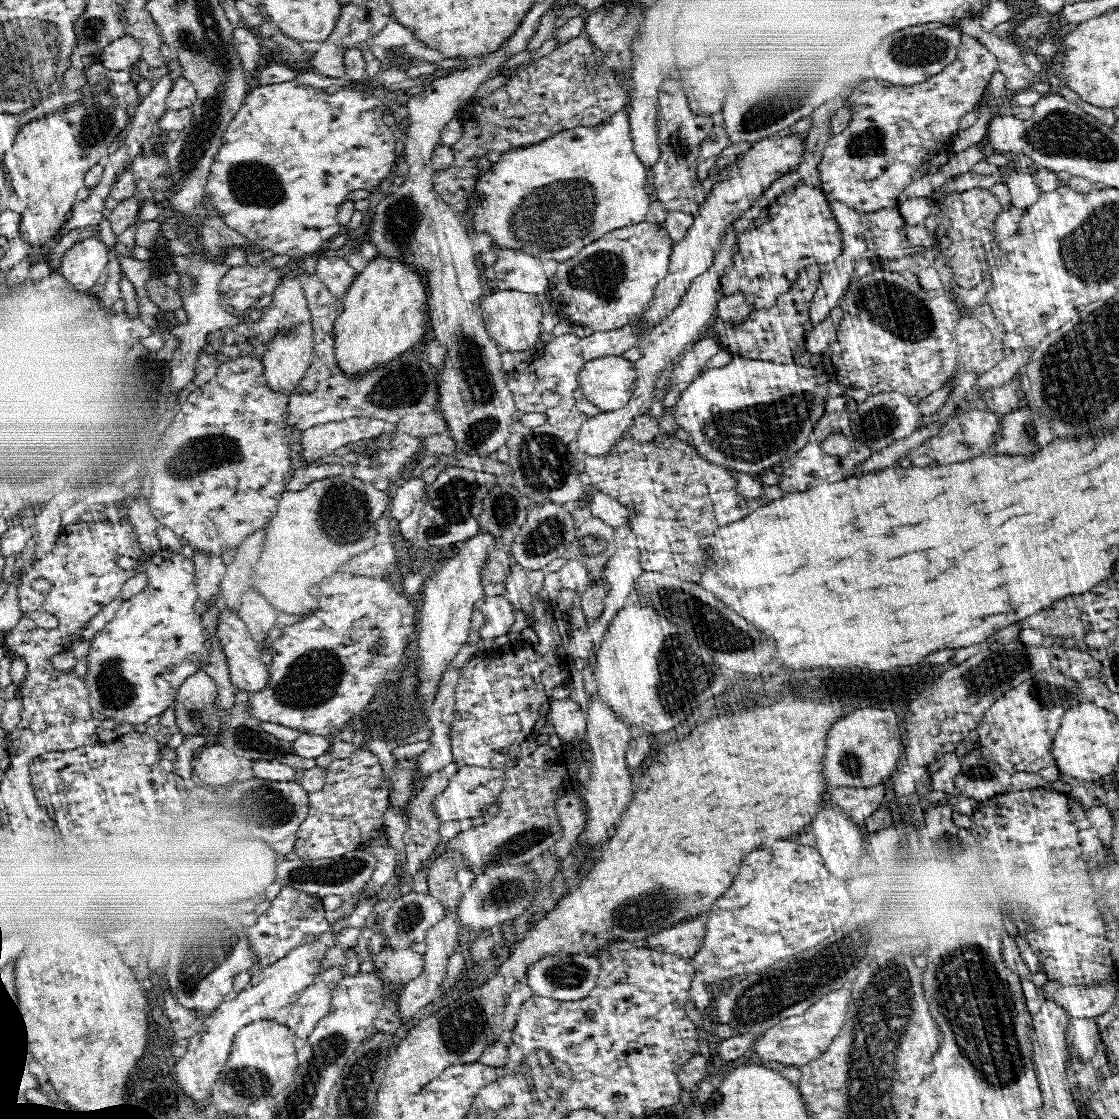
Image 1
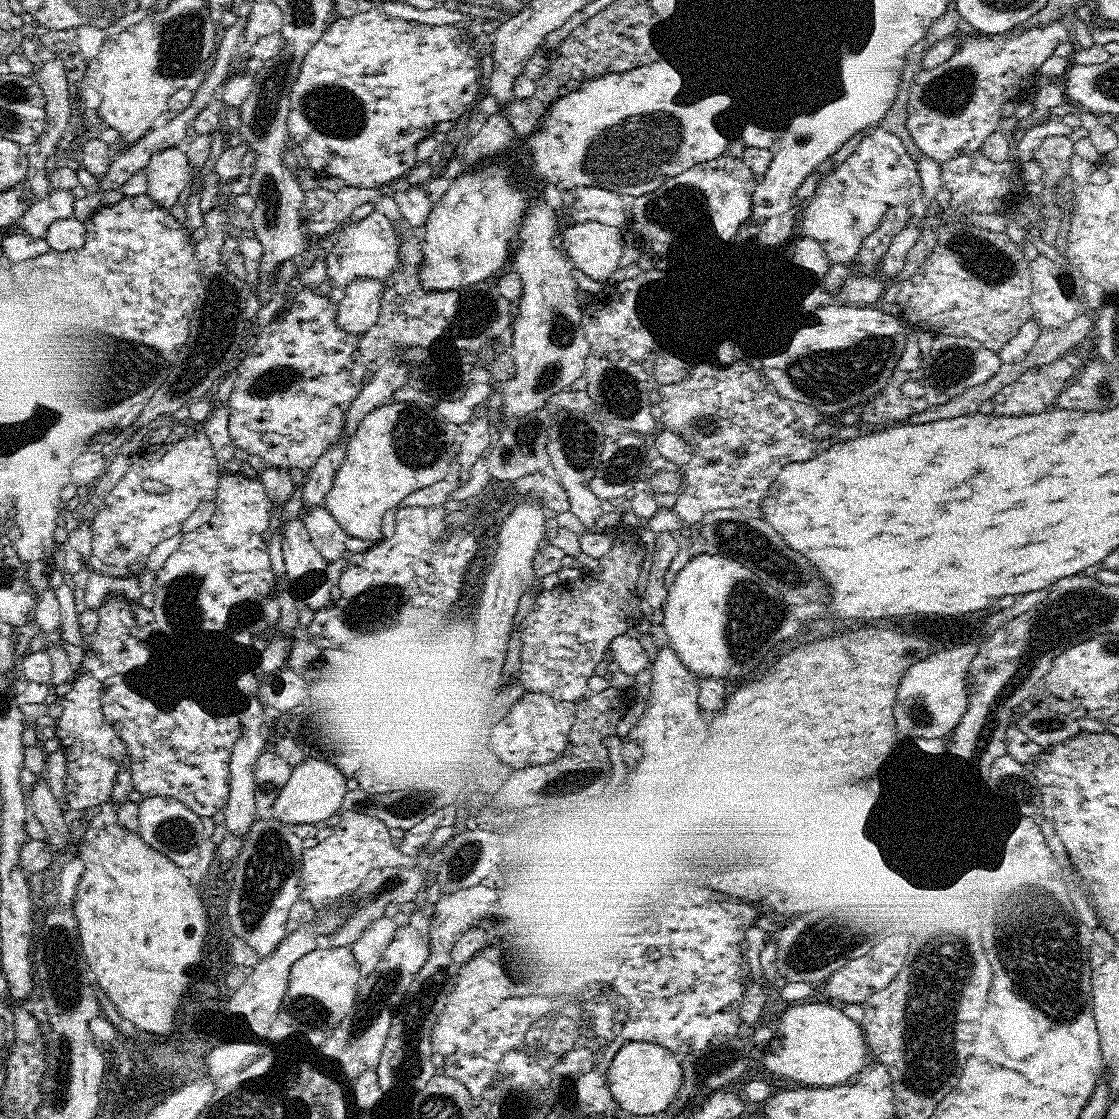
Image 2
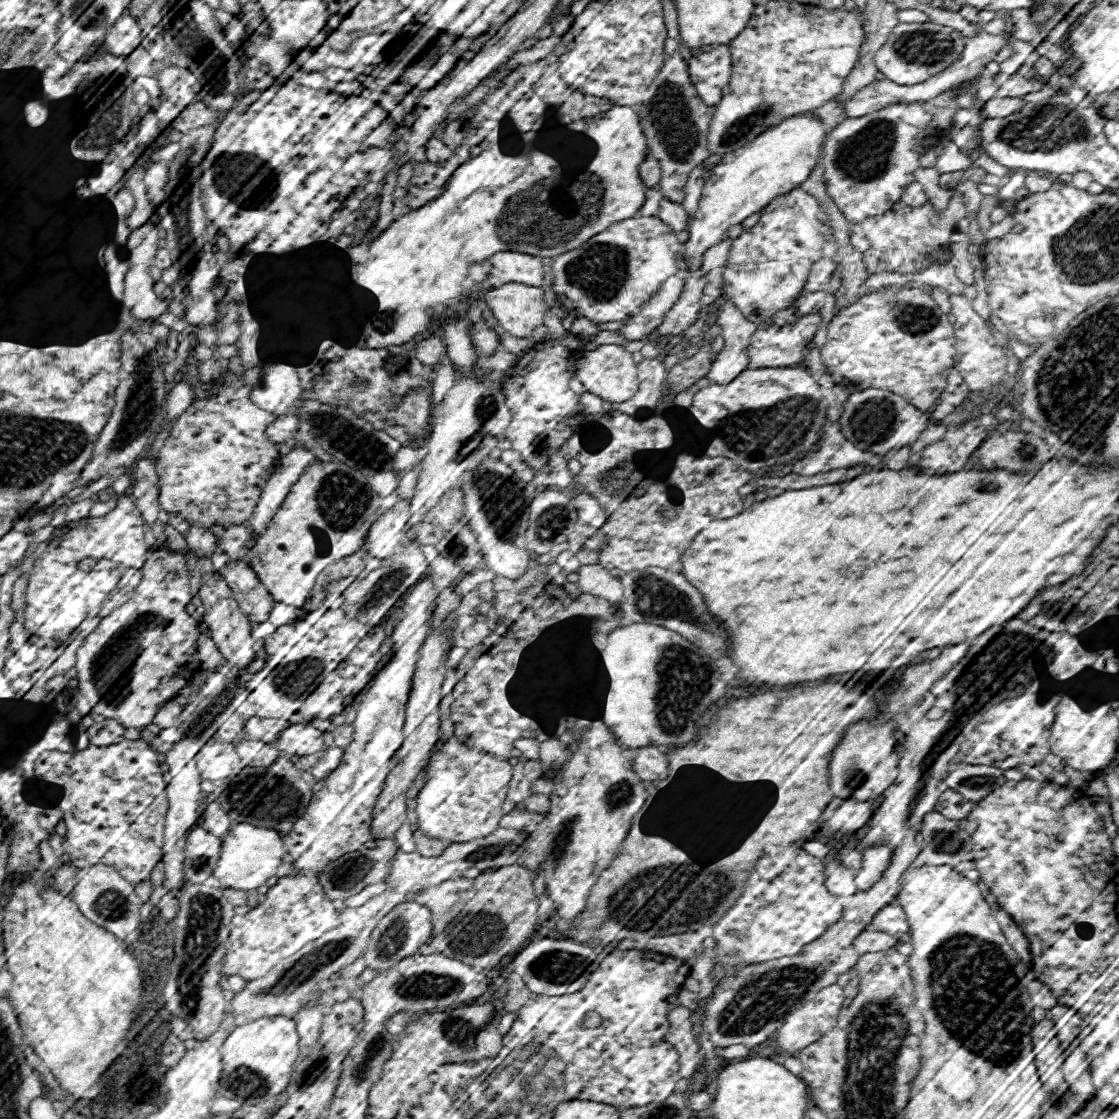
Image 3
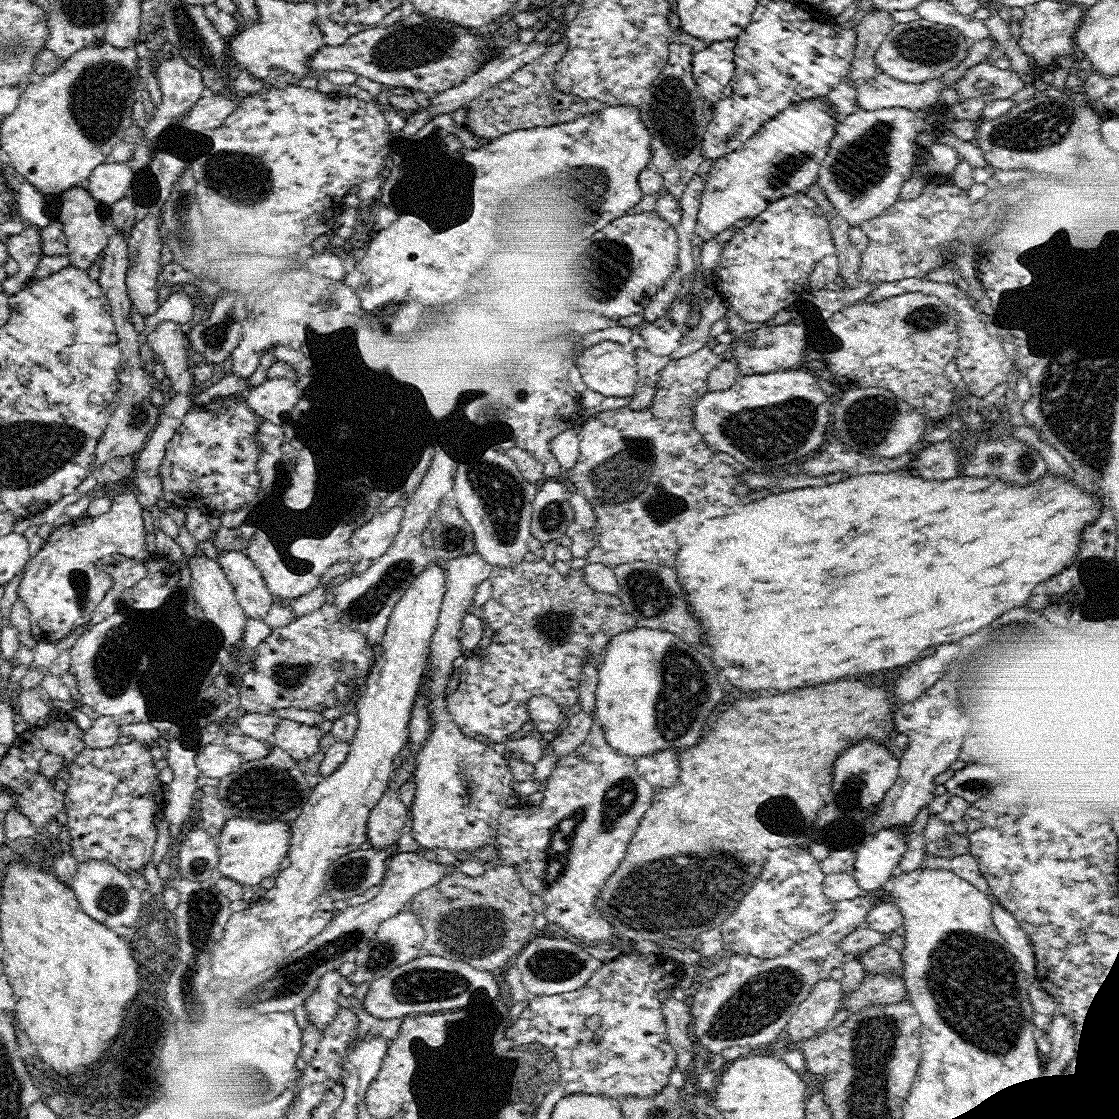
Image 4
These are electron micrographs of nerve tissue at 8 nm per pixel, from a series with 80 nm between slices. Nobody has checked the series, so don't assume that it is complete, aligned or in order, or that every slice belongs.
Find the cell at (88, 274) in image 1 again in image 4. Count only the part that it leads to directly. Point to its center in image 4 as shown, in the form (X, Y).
(82, 223)

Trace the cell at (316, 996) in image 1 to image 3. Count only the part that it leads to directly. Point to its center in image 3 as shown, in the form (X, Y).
(309, 1022)

